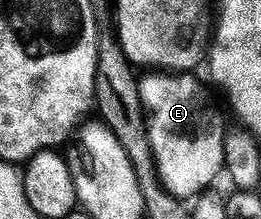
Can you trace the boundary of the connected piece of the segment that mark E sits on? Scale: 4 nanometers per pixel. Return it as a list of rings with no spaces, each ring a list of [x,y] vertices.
[[[153,71],[140,78],[141,101],[147,114],[150,147],[162,185],[178,199],[192,198],[208,190],[215,175],[225,168],[225,117],[217,110],[211,94],[192,72]]]

